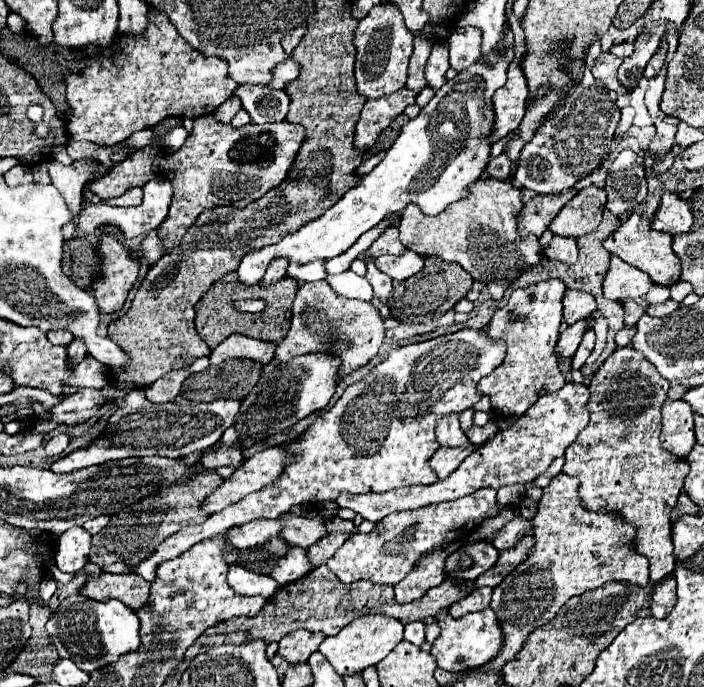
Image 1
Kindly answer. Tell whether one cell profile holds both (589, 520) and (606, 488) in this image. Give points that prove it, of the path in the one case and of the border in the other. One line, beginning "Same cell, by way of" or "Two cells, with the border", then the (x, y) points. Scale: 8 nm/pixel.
Two cells, with the border (569, 475), (579, 479), (580, 500), (582, 500), (582, 503), (587, 508), (594, 511), (605, 509), (611, 512), (618, 512), (632, 525)

